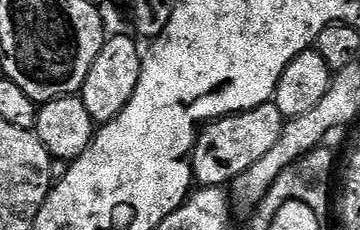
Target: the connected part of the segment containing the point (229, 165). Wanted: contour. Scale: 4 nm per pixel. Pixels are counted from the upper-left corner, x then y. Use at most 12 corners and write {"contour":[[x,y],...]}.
{"contour":[[276,104],[207,123],[193,179],[229,185],[284,131]]}

